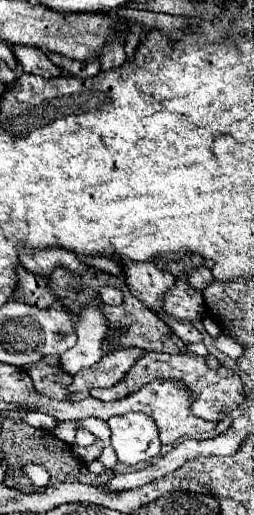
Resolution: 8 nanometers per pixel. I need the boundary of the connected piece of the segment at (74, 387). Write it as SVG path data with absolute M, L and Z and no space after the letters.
M122 348L122 350L114 350L112 354L104 354L102 360L96 362L94 366L74 374L74 380L68 386L68 390L82 392L92 388L110 388L116 382L120 382L120 378L124 378L126 370L130 370L130 366L142 354L144 352L138 348Z

